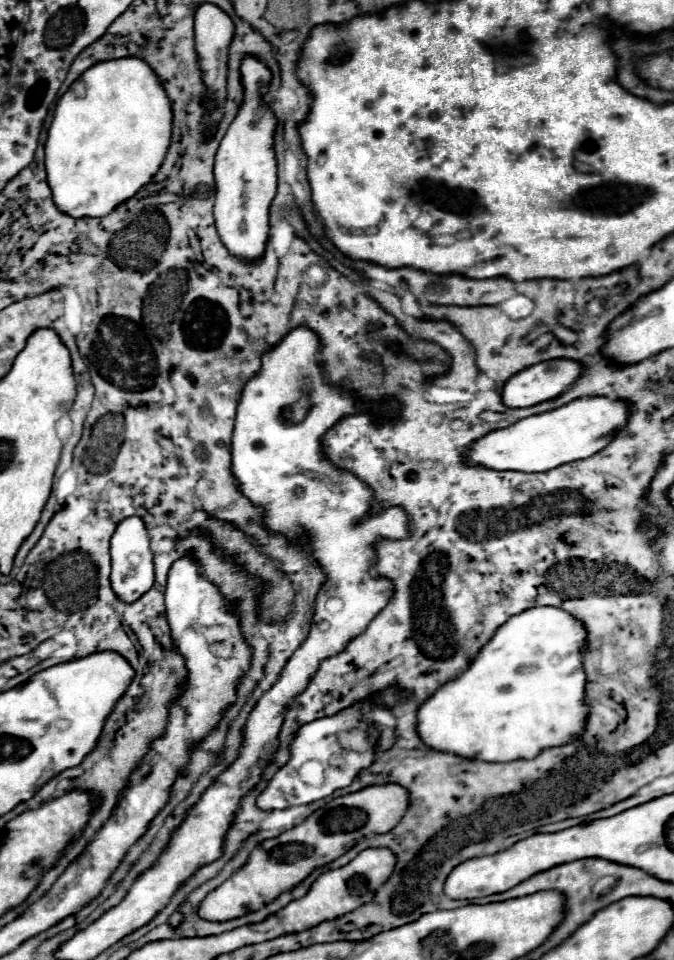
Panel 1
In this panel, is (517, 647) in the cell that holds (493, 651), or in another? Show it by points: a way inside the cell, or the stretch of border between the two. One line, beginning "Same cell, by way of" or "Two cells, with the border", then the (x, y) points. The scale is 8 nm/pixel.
Same cell, by way of (505, 651)

